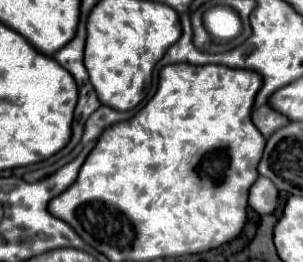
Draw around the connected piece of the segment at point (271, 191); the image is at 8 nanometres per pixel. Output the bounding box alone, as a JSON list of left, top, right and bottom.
[249,176,279,214]

